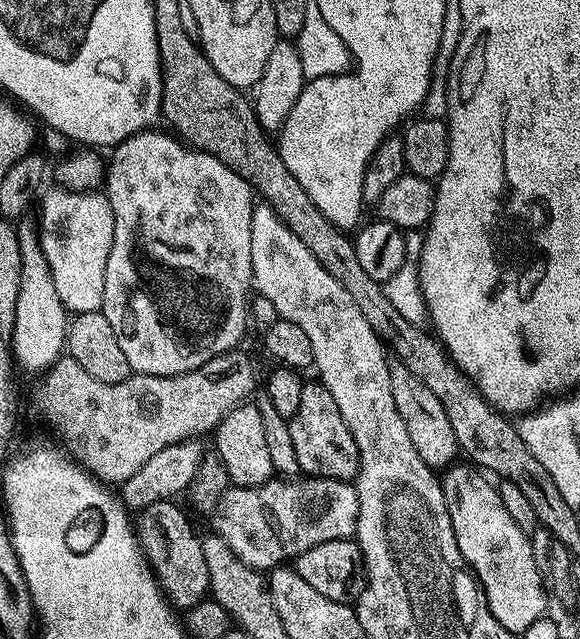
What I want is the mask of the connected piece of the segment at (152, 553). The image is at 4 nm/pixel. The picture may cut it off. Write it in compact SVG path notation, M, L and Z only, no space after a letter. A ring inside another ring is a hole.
M161 500L145 507L136 518L135 530L166 598L176 608L186 611L208 596L210 574L200 534L178 505L174 500Z

